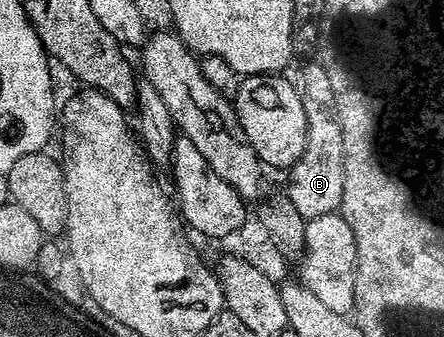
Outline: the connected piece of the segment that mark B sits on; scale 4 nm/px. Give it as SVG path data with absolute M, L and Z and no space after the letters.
M318 62L306 64L308 65L294 76L294 80L300 89L302 110L306 110L308 141L304 157L290 169L292 181L288 184L286 195L290 202L294 202L294 210L298 210L298 214L311 218L335 213L339 209L344 193L344 165L341 156L344 143L340 121L335 117L336 103L334 90L330 90L330 77Z

